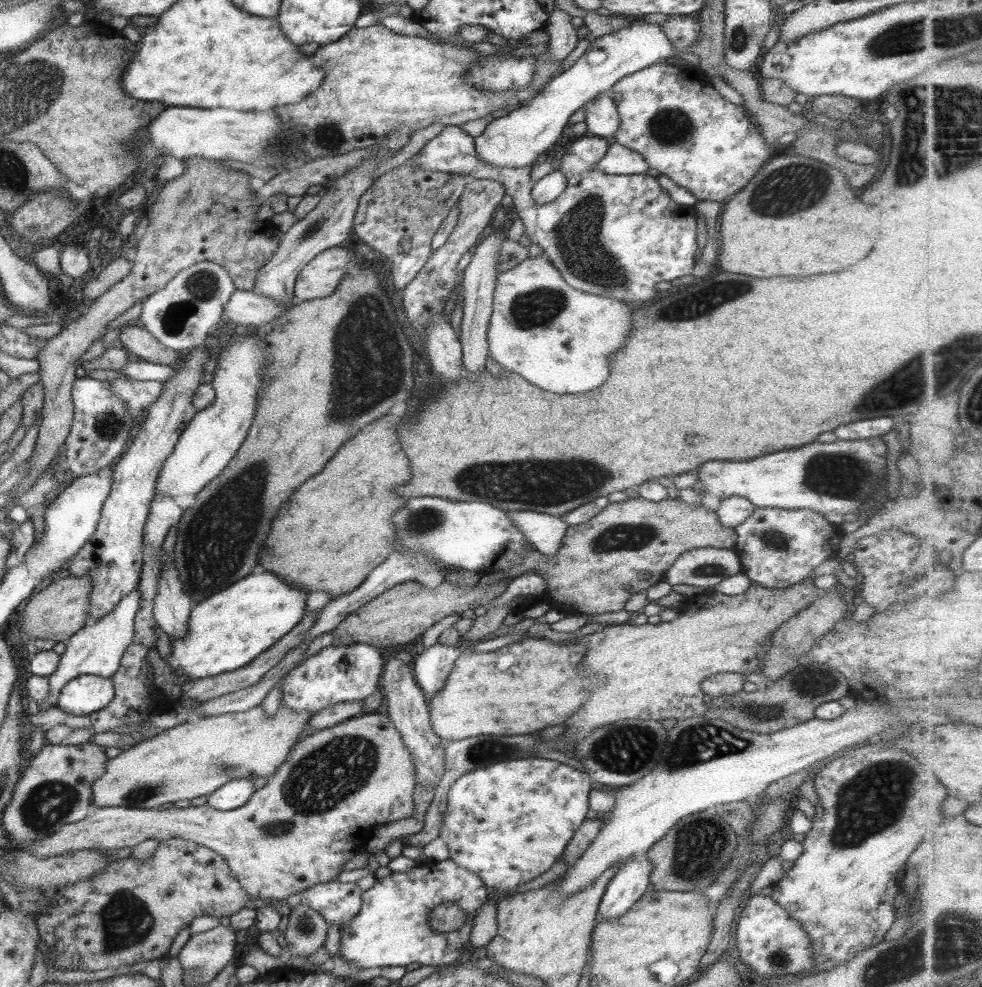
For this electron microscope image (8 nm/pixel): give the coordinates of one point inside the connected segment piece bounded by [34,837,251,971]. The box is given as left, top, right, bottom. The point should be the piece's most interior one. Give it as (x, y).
(130, 912)

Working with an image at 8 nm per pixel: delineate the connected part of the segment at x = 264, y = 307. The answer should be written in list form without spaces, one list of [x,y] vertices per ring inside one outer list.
[[[235,290],[224,305],[223,315],[239,327],[265,325],[286,310],[280,303],[252,291]]]

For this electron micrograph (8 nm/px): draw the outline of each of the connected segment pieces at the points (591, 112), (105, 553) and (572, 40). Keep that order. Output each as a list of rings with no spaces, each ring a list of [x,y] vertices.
[[[608,93],[596,95],[584,104],[586,131],[583,136],[609,139],[617,127],[620,118],[615,103]]]
[[[199,344],[191,347],[187,351],[182,352],[182,358],[179,363],[173,366],[173,374],[163,380],[163,390],[160,396],[155,400],[151,407],[145,412],[145,420],[141,422],[132,433],[131,441],[126,446],[126,450],[122,452],[120,458],[113,462],[113,473],[111,473],[111,490],[104,500],[103,506],[100,508],[100,519],[97,521],[96,529],[88,539],[88,543],[81,547],[71,558],[65,562],[63,566],[63,574],[75,576],[75,578],[89,578],[91,580],[91,593],[89,593],[89,623],[99,620],[101,616],[105,616],[111,612],[121,598],[125,594],[129,594],[135,584],[140,580],[140,574],[143,566],[142,553],[142,530],[146,521],[150,502],[155,495],[155,482],[157,482],[157,474],[163,466],[163,460],[167,458],[167,454],[171,454],[175,442],[179,435],[185,430],[187,423],[193,418],[197,411],[191,405],[191,398],[195,389],[203,383],[202,374],[204,374],[204,362],[211,360],[207,358],[209,350],[206,344]]]
[[[556,5],[548,13],[543,29],[549,36],[547,46],[551,62],[562,61],[577,44],[577,32],[570,23],[569,17],[563,10],[557,10]]]

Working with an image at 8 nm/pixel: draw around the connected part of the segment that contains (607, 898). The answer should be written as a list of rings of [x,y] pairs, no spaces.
[[[637,856],[623,863],[605,888],[597,908],[596,922],[617,918],[627,912],[645,892],[651,875],[651,862]]]

